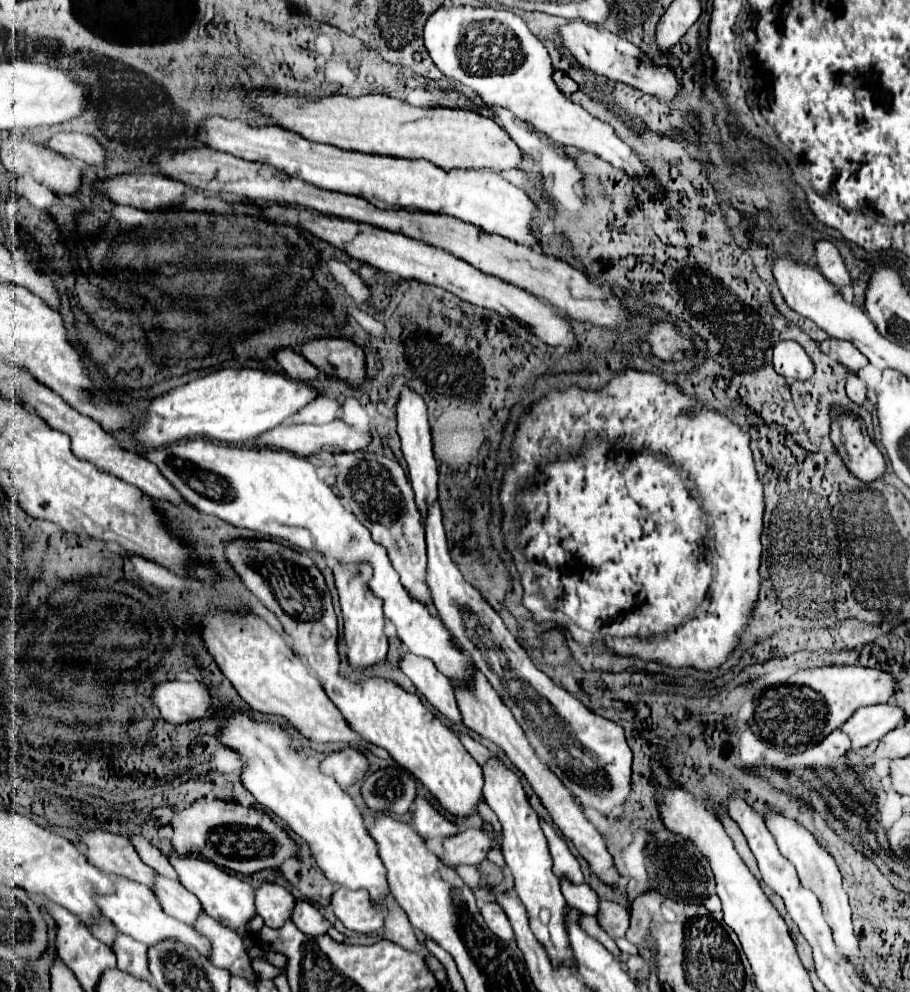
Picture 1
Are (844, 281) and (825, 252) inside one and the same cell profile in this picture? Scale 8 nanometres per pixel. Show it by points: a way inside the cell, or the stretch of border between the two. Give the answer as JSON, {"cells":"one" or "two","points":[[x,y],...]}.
{"cells":"one","points":[[828,270]]}

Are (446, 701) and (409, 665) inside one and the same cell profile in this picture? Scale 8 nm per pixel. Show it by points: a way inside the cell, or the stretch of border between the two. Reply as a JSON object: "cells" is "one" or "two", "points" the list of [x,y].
{"cells":"one","points":[[439,692],[429,670]]}

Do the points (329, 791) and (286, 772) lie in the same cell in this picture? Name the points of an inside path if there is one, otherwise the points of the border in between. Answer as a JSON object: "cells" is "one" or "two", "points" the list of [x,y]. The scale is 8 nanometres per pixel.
{"cells":"one","points":[[309,795]]}

